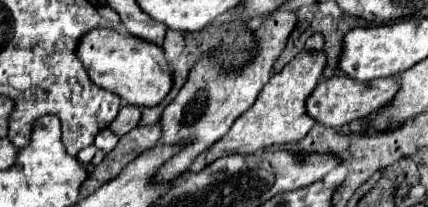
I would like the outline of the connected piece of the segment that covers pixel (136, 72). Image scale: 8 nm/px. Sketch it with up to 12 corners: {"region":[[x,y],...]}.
{"region":[[113,29],[81,37],[95,85],[133,107],[173,87],[163,49]]}

